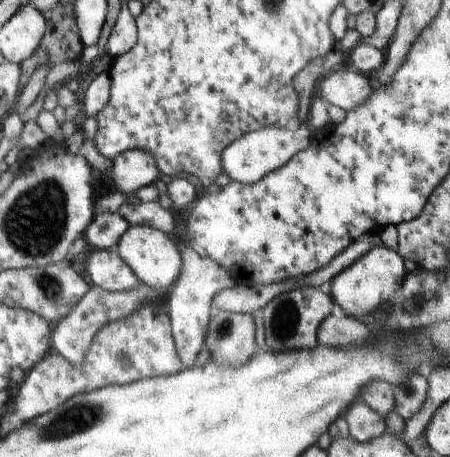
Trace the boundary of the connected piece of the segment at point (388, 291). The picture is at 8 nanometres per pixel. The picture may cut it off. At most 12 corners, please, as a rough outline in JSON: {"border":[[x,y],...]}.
{"border":[[381,245],[330,282],[330,296],[359,318],[395,300],[404,258]]}

